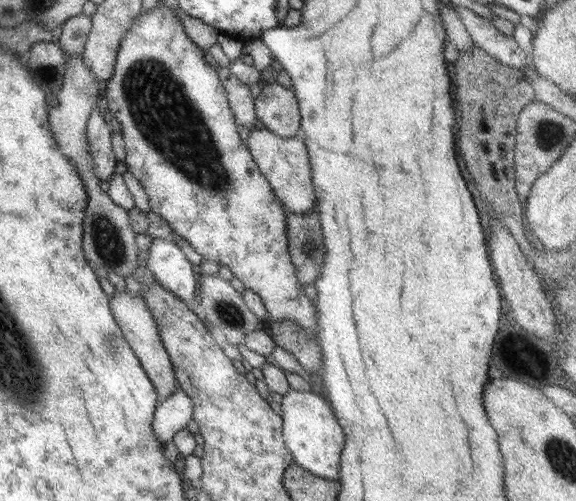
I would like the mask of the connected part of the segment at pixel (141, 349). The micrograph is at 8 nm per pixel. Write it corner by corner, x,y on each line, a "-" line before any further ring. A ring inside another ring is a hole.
127,291
114,292
113,295
109,296
109,310
112,312
114,321
121,329
124,339
140,362
141,368
152,382
156,395
160,400
170,397
178,387
173,372
174,369
167,351
162,345
155,321
149,312
148,306
145,304
143,296
134,296

